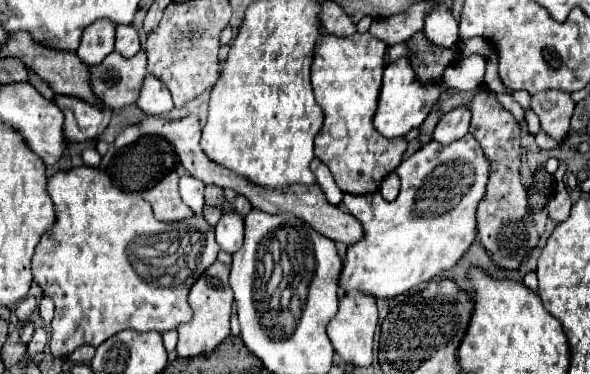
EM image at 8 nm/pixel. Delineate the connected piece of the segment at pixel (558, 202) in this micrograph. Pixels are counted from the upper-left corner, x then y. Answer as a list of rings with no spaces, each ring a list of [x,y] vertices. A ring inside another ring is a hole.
[[[555,180],[553,197],[551,197],[547,209],[549,209],[549,217],[555,219],[557,223],[561,223],[569,217],[571,199],[569,199],[569,193],[567,193],[566,184],[563,181]]]

